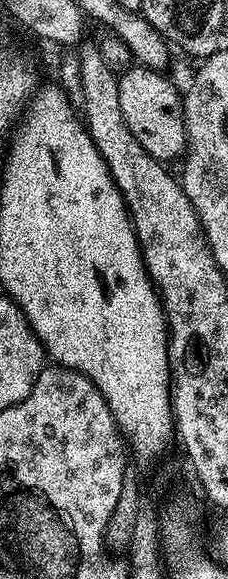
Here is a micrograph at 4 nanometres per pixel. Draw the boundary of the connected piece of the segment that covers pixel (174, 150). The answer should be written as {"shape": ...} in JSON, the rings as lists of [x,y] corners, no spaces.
{"shape":[[[135,63],[124,73],[118,74],[121,115],[133,131],[133,139],[145,147],[145,151],[154,161],[171,163],[171,160],[182,158],[187,147],[187,132],[183,118],[183,98],[180,90],[175,90],[173,82],[166,72],[147,69]]]}

